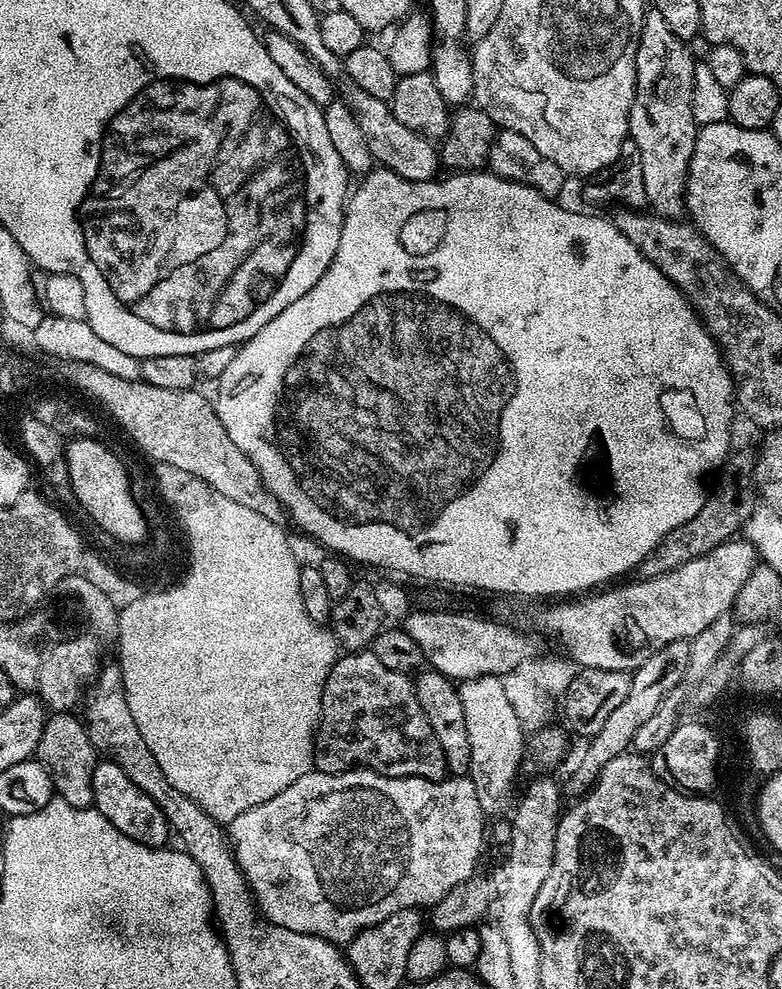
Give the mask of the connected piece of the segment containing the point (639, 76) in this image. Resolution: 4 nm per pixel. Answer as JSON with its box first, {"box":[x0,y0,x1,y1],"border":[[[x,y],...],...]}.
{"box":[628,7,698,220],"border":[[[649,7],[644,13],[640,41],[636,51],[636,89],[634,102],[630,106],[628,134],[631,143],[636,143],[635,155],[642,166],[642,186],[646,186],[646,205],[657,216],[667,220],[678,220],[685,215],[684,191],[688,181],[688,163],[694,154],[694,142],[698,125],[692,109],[694,94],[694,70],[697,61],[688,53],[689,45],[674,34],[670,34],[670,26],[666,26],[662,14]]]}

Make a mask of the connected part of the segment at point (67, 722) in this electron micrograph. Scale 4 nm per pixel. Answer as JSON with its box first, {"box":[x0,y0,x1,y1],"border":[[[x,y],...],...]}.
{"box":[35,712,98,808],"border":[[[52,712],[44,723],[42,738],[36,747],[35,759],[50,774],[52,787],[59,799],[75,808],[93,807],[94,766],[98,763],[96,747],[90,742],[88,729],[79,715],[72,712]]]}

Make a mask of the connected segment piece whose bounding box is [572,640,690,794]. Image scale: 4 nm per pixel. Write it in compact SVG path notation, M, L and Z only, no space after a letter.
M679 640L662 646L662 650L652 652L650 658L642 662L642 666L634 669L631 673L630 694L626 694L622 706L618 706L618 710L613 710L610 718L606 718L602 730L598 730L598 734L587 741L588 749L585 750L584 757L581 758L580 765L572 776L572 788L576 794L587 792L596 783L601 770L606 766L606 762L610 762L610 758L623 756L632 748L634 734L638 734L638 730L654 714L654 710L662 706L664 699L671 692L677 691L681 687L680 683L685 683L689 658L689 641Z

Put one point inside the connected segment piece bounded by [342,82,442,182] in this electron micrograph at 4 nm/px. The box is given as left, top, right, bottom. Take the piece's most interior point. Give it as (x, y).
(411, 155)

